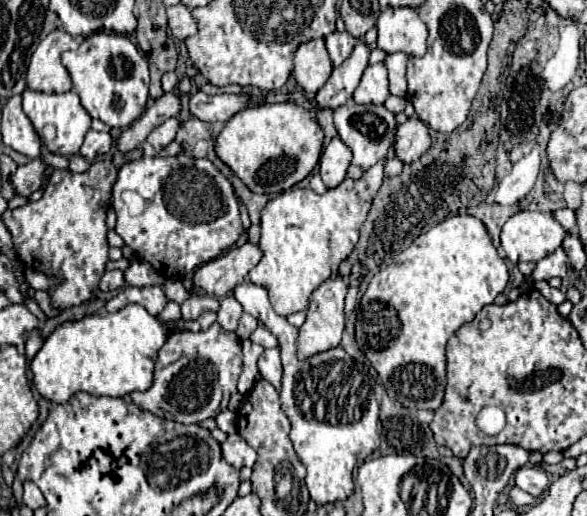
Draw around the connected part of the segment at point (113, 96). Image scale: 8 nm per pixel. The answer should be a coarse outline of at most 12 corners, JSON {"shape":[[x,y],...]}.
{"shape":[[96,31],[62,55],[84,109],[114,129],[144,113],[148,61]]}

